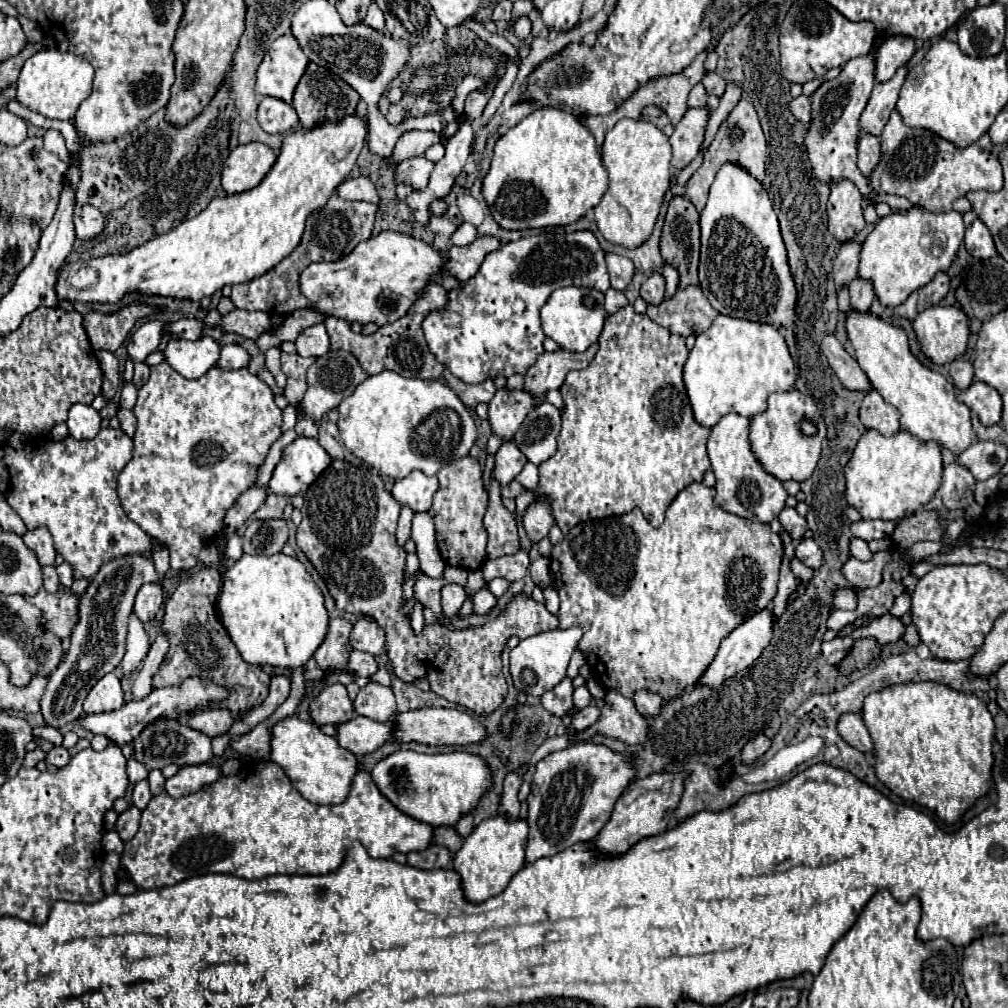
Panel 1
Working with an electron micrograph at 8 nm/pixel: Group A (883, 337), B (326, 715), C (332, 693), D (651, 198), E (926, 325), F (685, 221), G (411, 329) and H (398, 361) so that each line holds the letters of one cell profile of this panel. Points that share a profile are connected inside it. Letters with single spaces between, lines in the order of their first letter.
A
B C
D
E
F
G H

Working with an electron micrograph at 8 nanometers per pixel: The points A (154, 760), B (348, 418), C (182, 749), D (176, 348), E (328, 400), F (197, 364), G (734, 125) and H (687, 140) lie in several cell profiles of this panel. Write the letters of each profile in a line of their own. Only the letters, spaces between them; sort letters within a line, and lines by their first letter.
A C
B
D F
E
G
H

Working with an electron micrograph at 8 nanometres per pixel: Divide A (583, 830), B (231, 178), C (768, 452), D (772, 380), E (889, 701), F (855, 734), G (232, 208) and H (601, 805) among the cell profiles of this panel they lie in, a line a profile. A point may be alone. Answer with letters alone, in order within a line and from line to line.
A H
B
C
D
E
F
G

